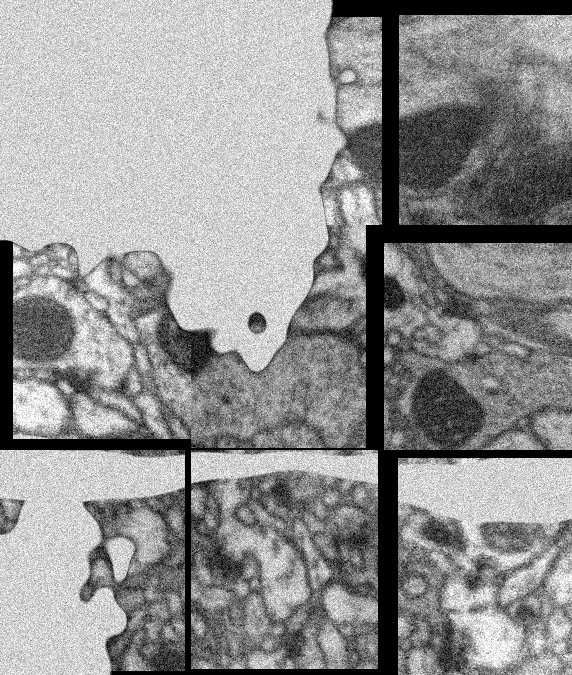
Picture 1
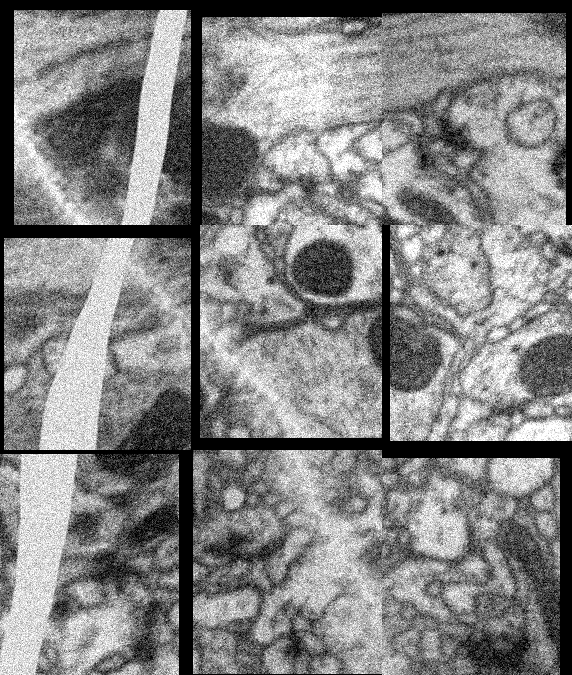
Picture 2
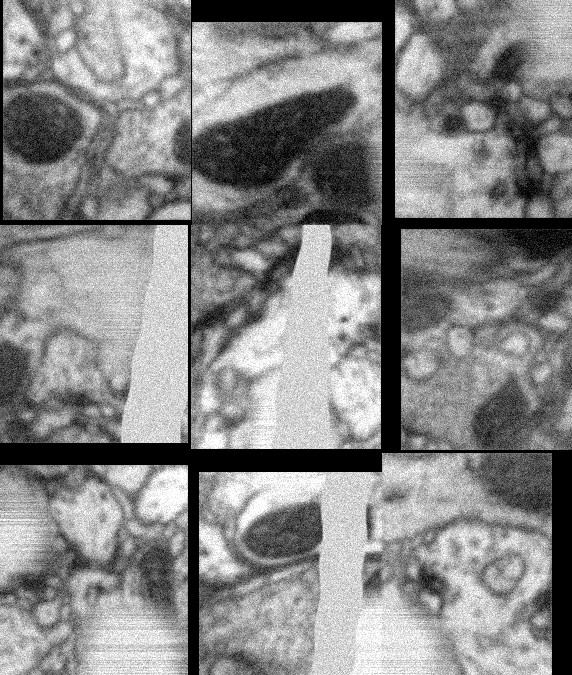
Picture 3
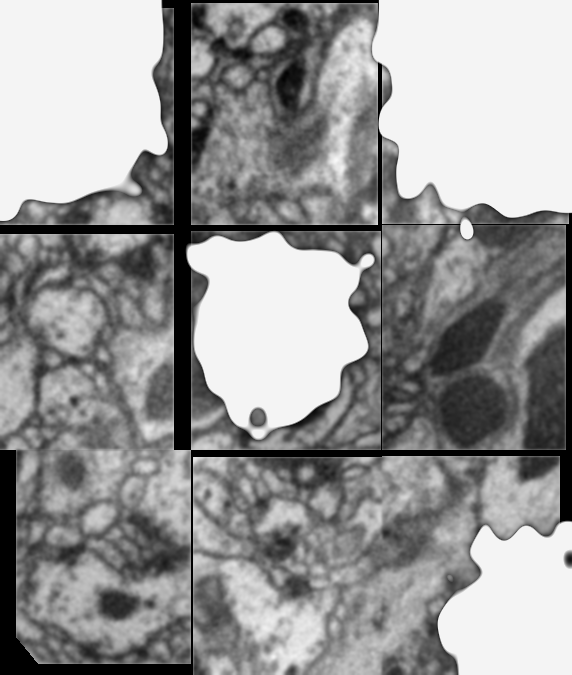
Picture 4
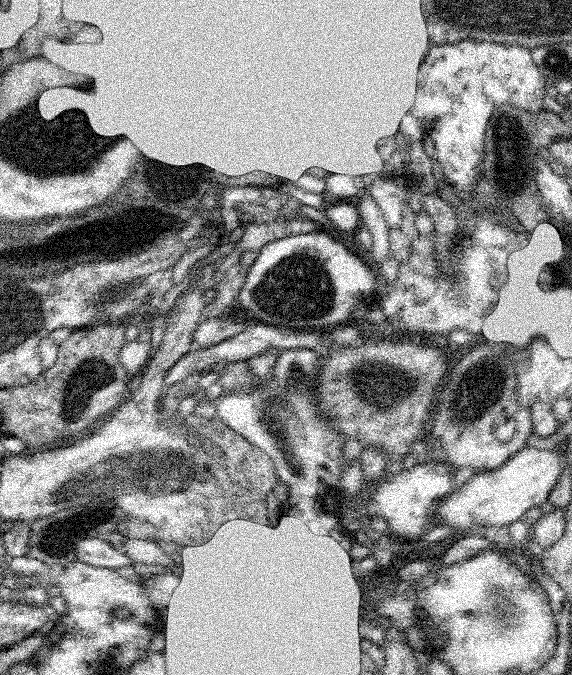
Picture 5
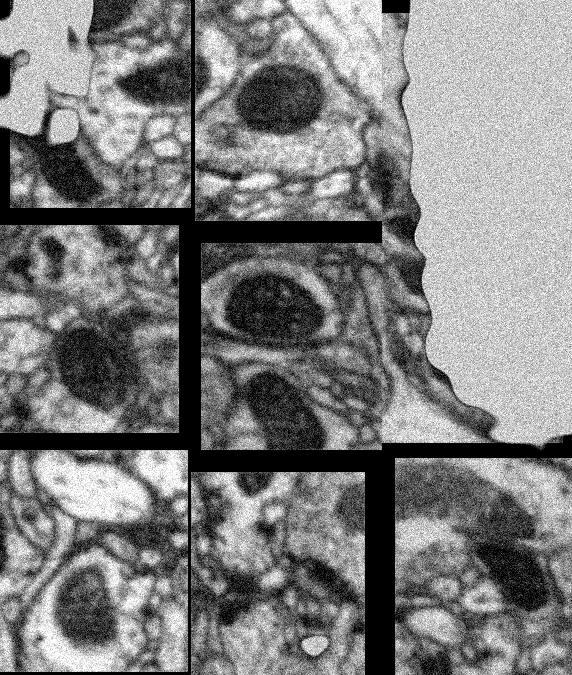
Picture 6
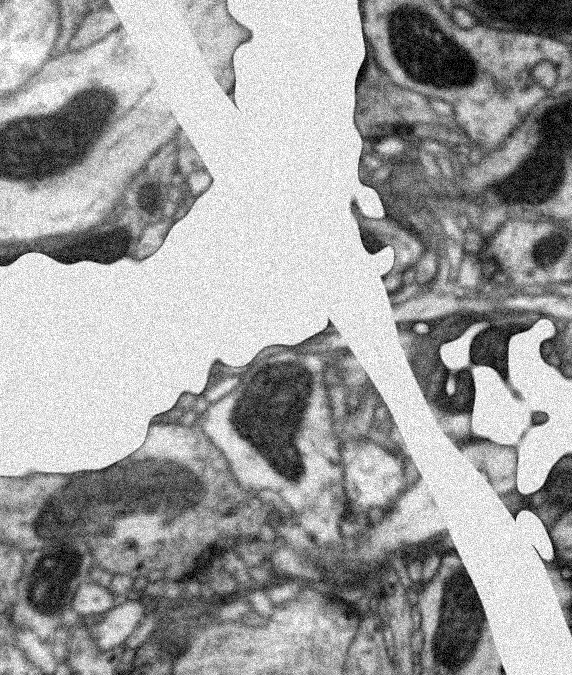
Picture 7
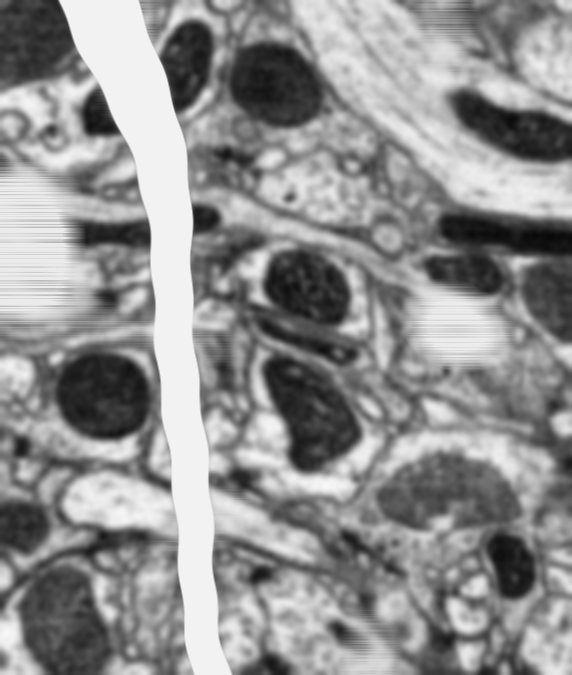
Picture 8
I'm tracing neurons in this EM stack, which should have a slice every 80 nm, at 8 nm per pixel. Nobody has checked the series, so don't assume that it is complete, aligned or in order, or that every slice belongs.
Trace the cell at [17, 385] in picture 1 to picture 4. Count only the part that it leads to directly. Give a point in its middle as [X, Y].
[8, 389]

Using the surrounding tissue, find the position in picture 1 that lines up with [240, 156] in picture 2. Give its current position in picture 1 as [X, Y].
[367, 152]

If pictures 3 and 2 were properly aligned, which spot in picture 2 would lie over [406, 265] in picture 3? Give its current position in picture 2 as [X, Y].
[20, 284]

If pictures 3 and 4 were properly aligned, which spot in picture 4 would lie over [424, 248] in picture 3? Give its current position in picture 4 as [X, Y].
[530, 260]

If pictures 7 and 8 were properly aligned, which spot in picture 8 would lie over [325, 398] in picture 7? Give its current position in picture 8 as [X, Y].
[252, 384]

